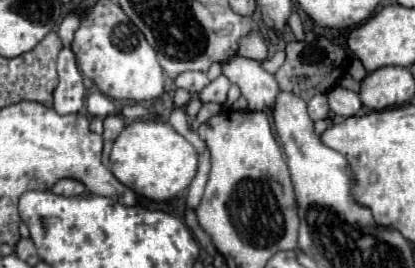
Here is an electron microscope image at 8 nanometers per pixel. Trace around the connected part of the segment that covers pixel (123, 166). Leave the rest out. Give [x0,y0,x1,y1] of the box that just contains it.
[111,121,197,201]

